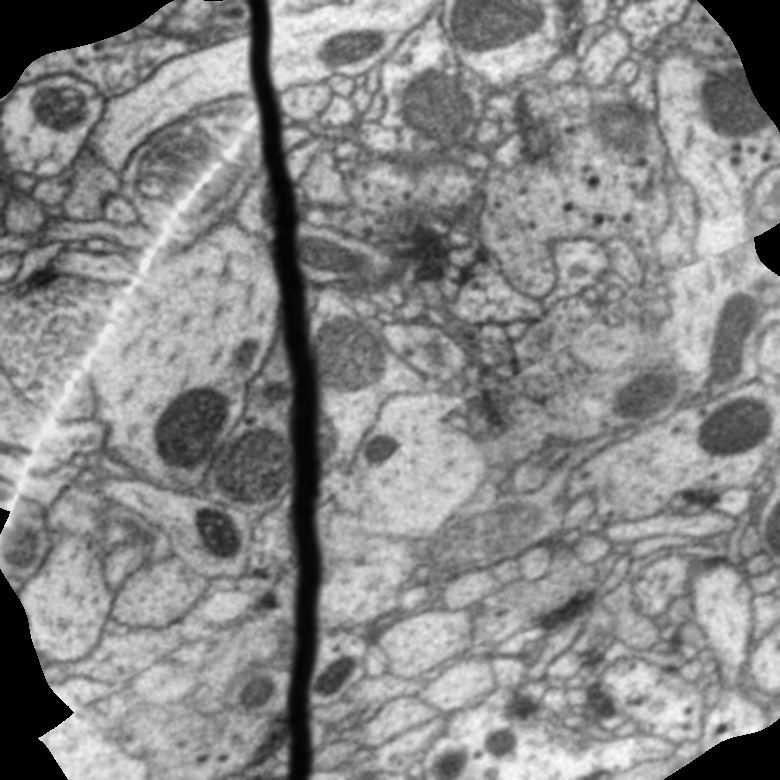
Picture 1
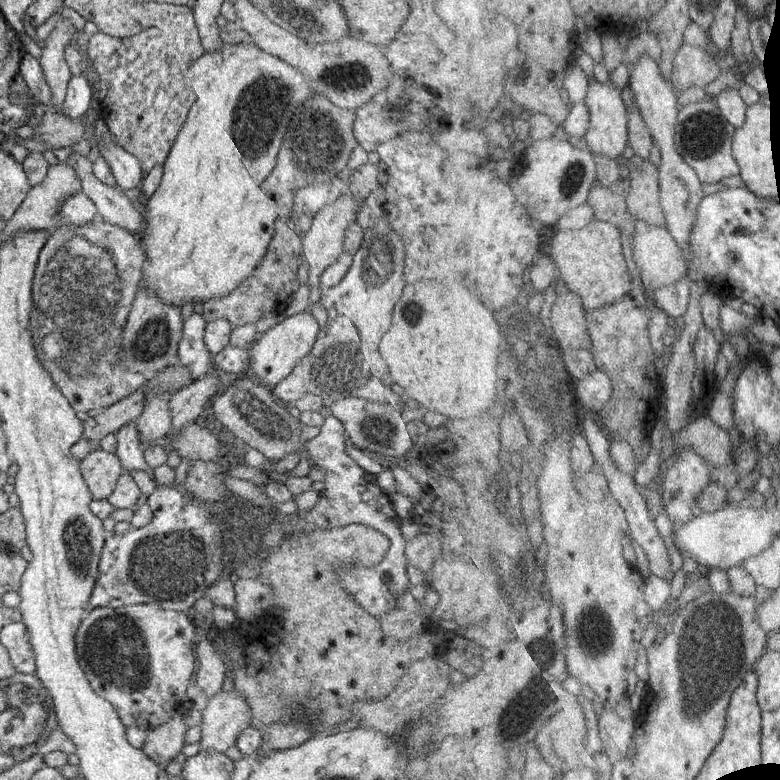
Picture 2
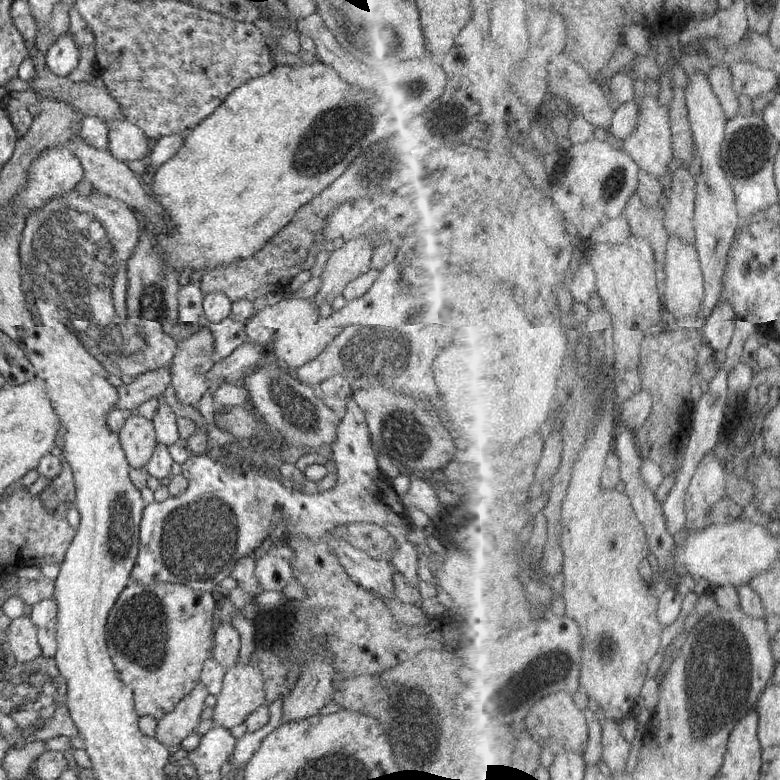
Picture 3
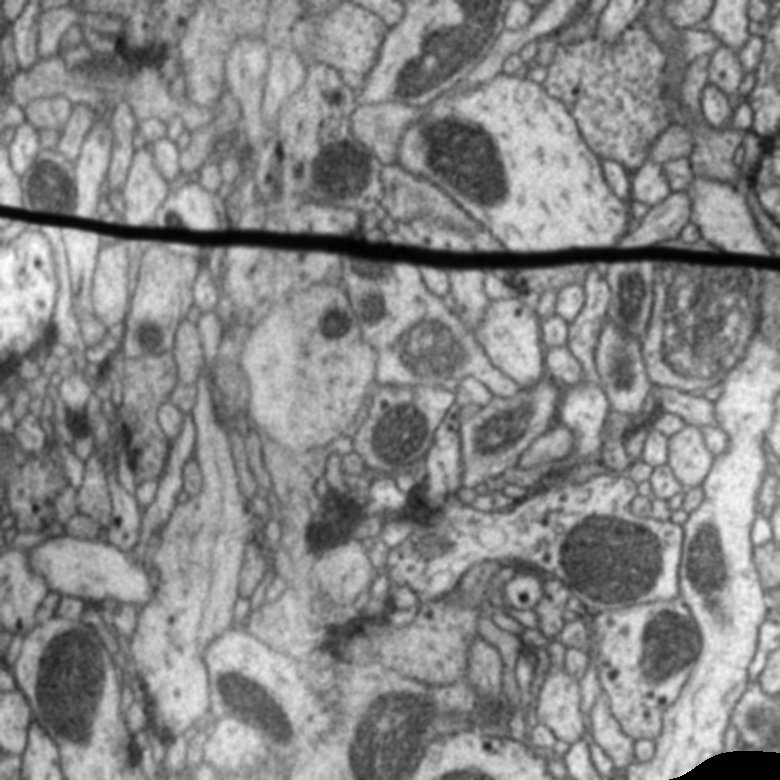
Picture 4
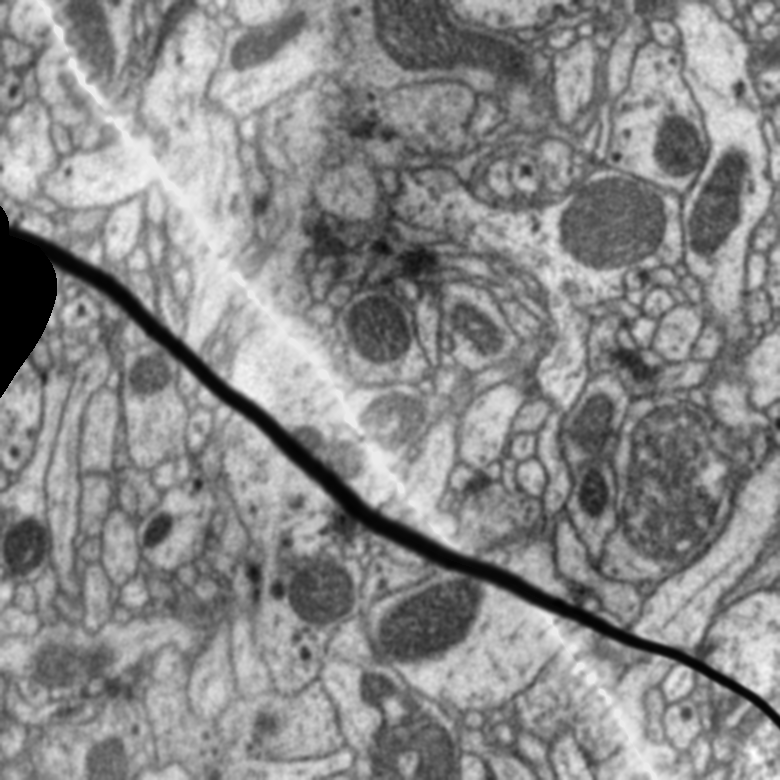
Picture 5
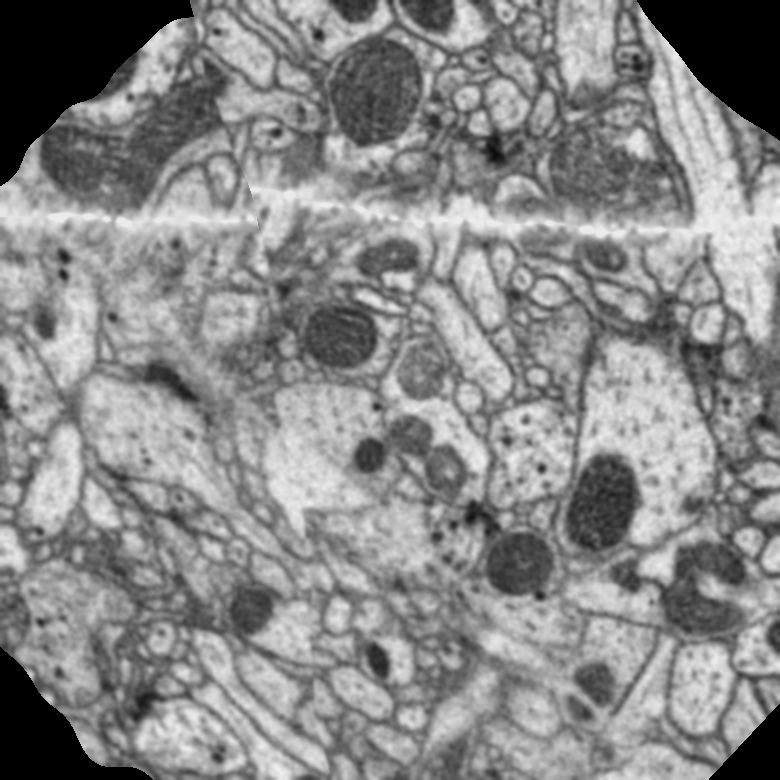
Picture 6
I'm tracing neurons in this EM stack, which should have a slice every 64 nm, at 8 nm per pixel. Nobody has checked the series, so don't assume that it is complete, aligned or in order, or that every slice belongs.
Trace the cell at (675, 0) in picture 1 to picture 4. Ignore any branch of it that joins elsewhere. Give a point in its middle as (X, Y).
(581, 772)

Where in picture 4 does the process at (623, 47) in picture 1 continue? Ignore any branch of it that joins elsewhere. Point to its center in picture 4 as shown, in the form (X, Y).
(558, 707)

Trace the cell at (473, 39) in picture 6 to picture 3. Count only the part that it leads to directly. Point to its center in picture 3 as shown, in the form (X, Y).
(98, 565)

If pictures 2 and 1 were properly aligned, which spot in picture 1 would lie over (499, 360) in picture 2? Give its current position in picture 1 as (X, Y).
(456, 517)

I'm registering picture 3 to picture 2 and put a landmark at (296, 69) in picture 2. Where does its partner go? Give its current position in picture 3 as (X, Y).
(374, 103)

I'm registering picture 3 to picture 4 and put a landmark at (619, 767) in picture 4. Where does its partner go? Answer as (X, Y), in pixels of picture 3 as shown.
(175, 747)

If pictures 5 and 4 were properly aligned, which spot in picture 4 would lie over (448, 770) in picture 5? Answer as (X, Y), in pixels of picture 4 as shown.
(493, 7)

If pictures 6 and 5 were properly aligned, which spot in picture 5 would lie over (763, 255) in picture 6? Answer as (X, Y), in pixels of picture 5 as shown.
(688, 629)

